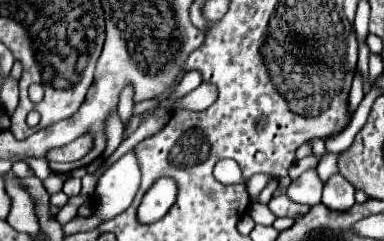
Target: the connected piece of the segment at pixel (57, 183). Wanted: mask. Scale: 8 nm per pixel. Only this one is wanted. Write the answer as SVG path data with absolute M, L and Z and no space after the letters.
M53 173L47 179L43 181L43 185L49 195L55 193L55 191L61 191L63 187L63 179L61 174Z

